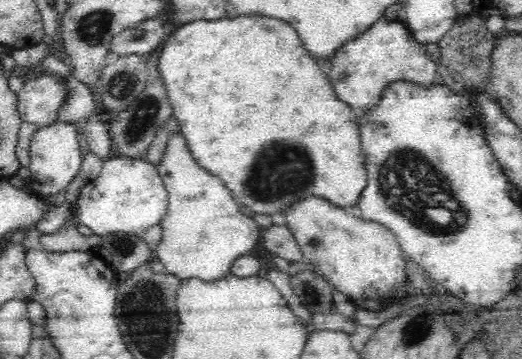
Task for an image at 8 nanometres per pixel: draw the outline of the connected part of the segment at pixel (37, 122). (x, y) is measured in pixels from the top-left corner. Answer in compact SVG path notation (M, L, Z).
M45 73L36 78L28 78L22 89L17 92L17 106L22 116L22 125L19 131L19 142L16 148L16 155L21 163L20 167L29 168L31 164L30 146L34 133L43 127L55 124L60 121L59 111L62 105L68 99L68 88L66 87L66 79L62 76L56 79L56 76Z

